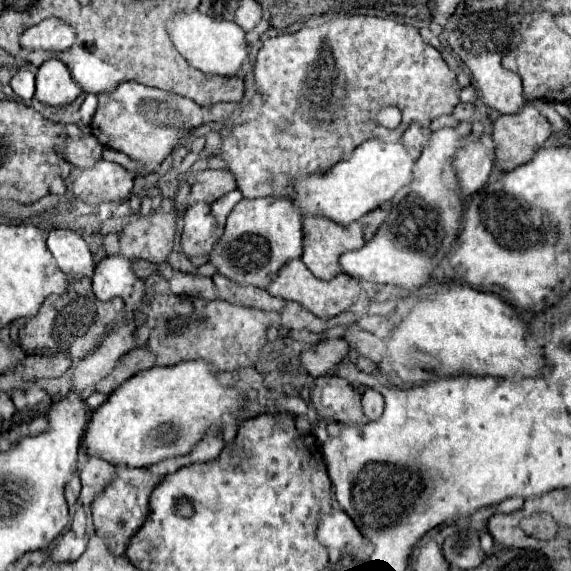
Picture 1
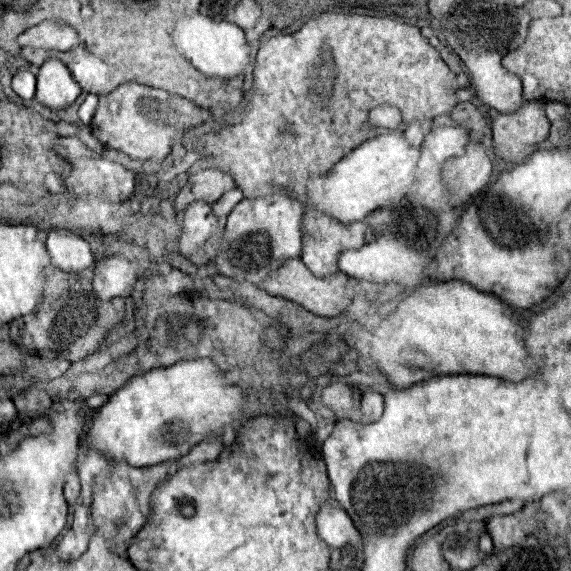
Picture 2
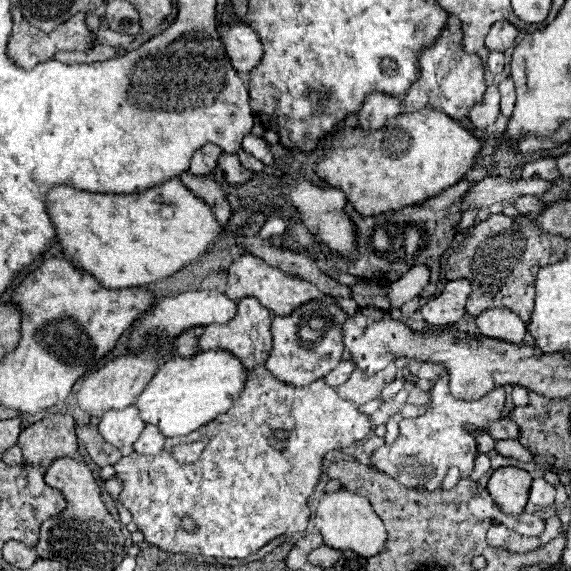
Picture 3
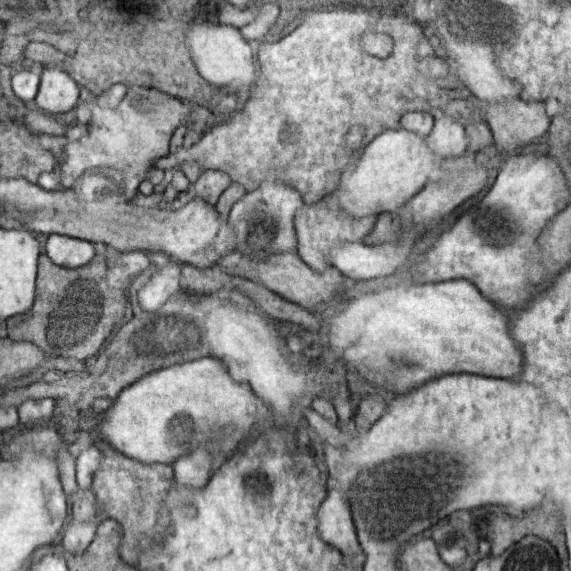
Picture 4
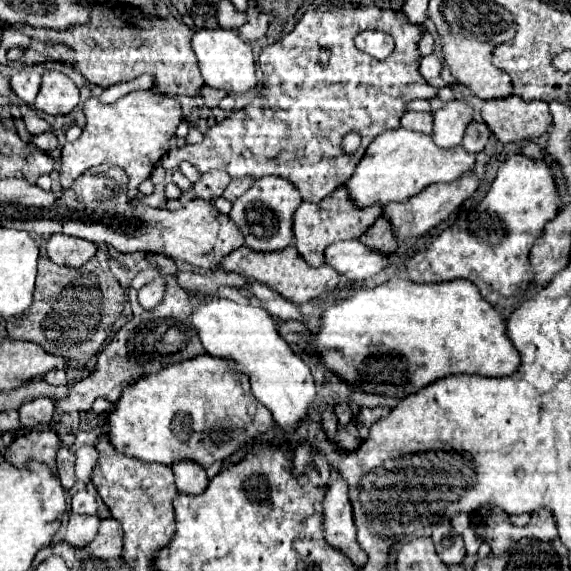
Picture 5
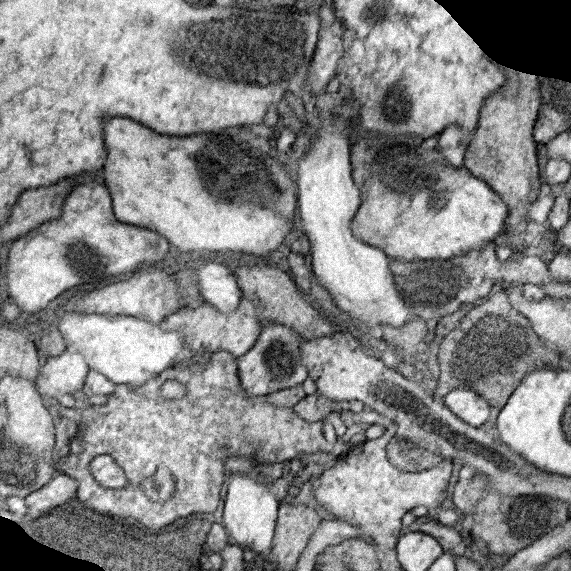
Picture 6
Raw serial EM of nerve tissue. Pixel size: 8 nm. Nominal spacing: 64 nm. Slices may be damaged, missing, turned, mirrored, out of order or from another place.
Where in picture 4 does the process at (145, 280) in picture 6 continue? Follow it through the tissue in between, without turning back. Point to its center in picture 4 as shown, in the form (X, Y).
(464, 178)

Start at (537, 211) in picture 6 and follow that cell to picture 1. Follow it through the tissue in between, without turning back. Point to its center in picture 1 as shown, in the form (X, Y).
(99, 474)

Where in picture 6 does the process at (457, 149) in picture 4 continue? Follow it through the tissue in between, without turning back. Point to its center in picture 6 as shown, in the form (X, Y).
(59, 375)

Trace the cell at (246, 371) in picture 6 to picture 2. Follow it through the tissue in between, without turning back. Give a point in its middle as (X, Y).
(266, 230)

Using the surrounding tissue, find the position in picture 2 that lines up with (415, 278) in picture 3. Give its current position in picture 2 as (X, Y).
(156, 296)

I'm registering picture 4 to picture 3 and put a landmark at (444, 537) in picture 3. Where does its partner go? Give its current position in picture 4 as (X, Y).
(121, 38)

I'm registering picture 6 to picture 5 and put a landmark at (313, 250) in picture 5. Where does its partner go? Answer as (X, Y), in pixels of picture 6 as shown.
(246, 307)

